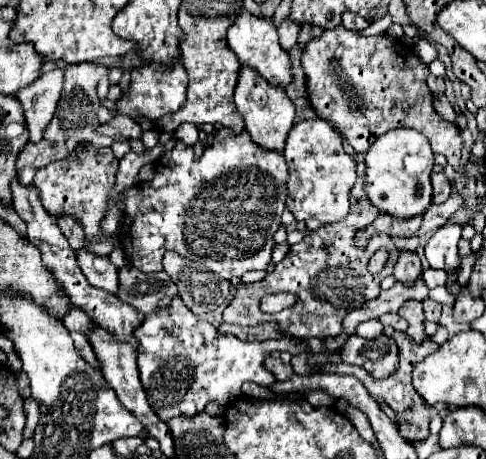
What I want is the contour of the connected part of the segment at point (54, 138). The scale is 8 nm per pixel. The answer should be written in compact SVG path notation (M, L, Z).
M78 63L72 67L66 67L62 97L56 107L56 115L52 117L50 125L44 131L44 139L40 143L26 143L24 151L20 151L20 157L16 157L16 177L20 179L20 183L24 185L32 183L38 169L46 167L48 163L56 159L68 157L74 151L74 147L80 143L88 143L96 147L108 147L112 143L110 137L104 137L98 133L98 127L102 125L98 119L98 111L102 103L96 91L98 91L98 81L102 77L108 77L108 73L110 73L110 67L98 65L98 63Z

